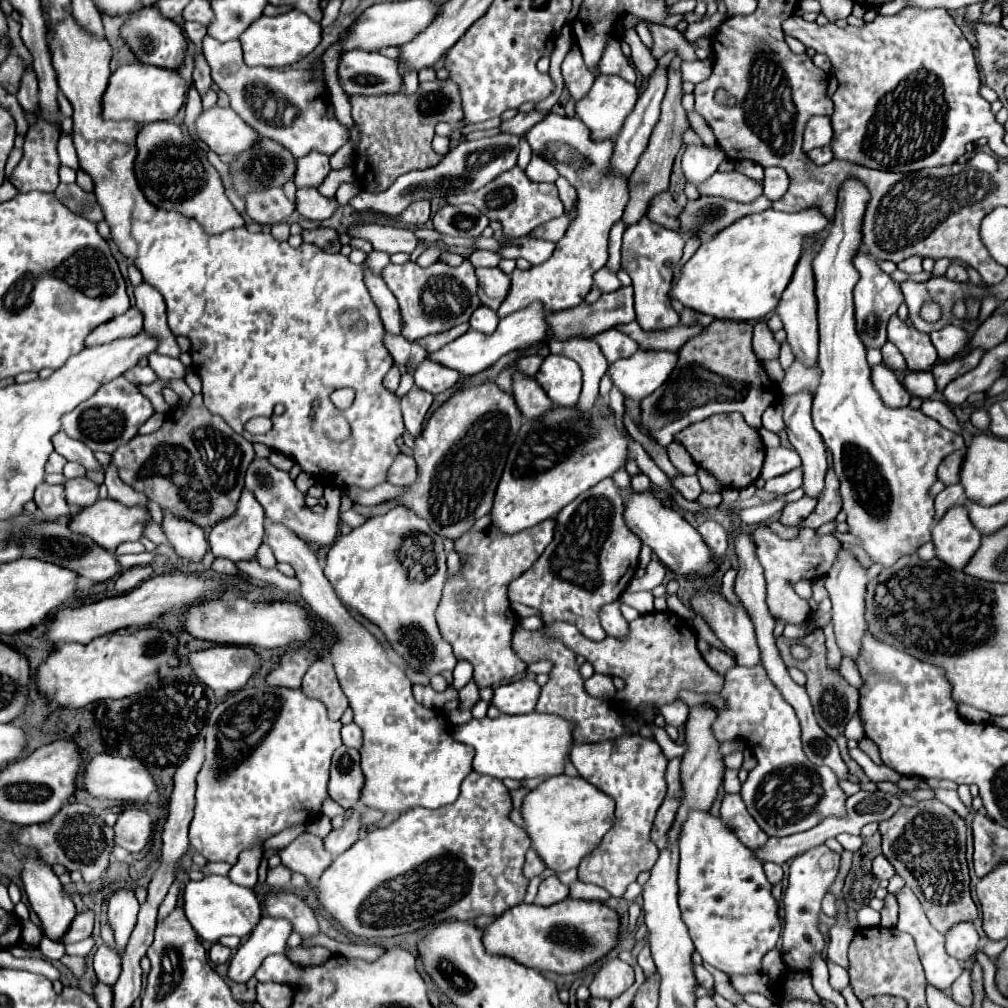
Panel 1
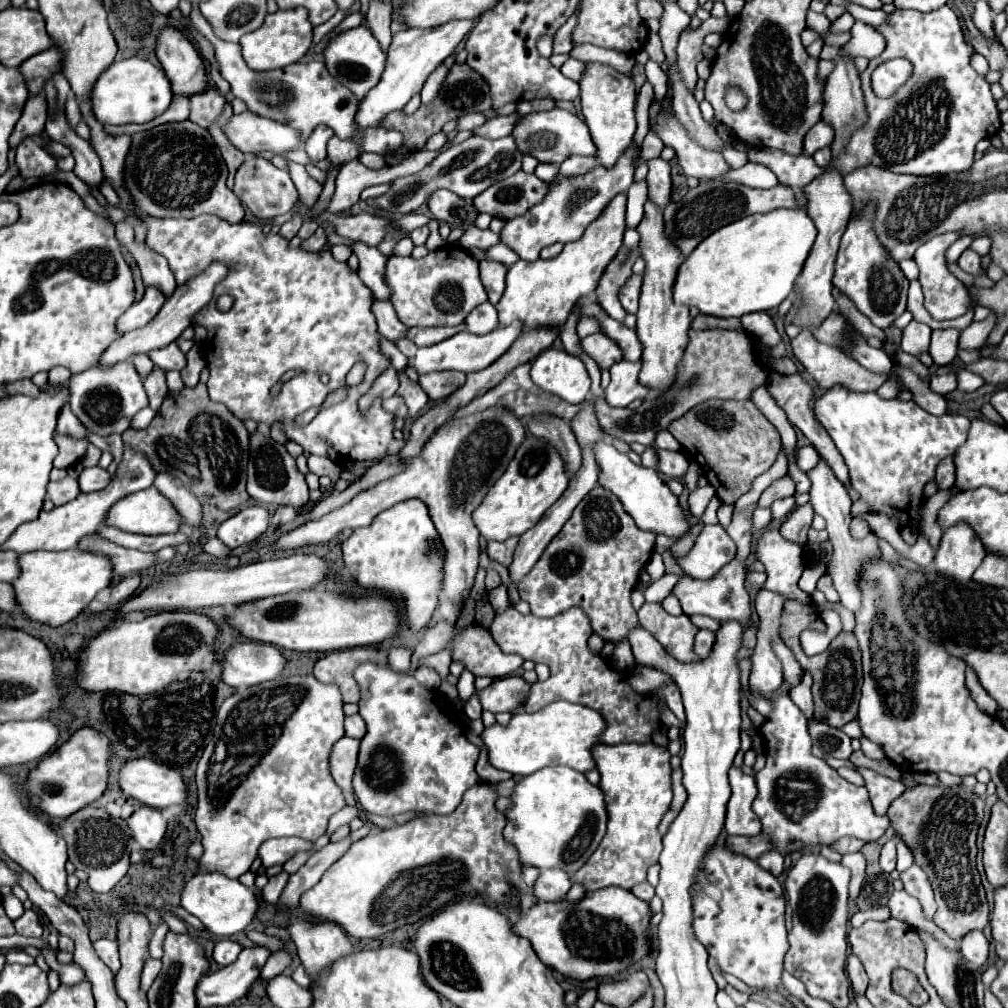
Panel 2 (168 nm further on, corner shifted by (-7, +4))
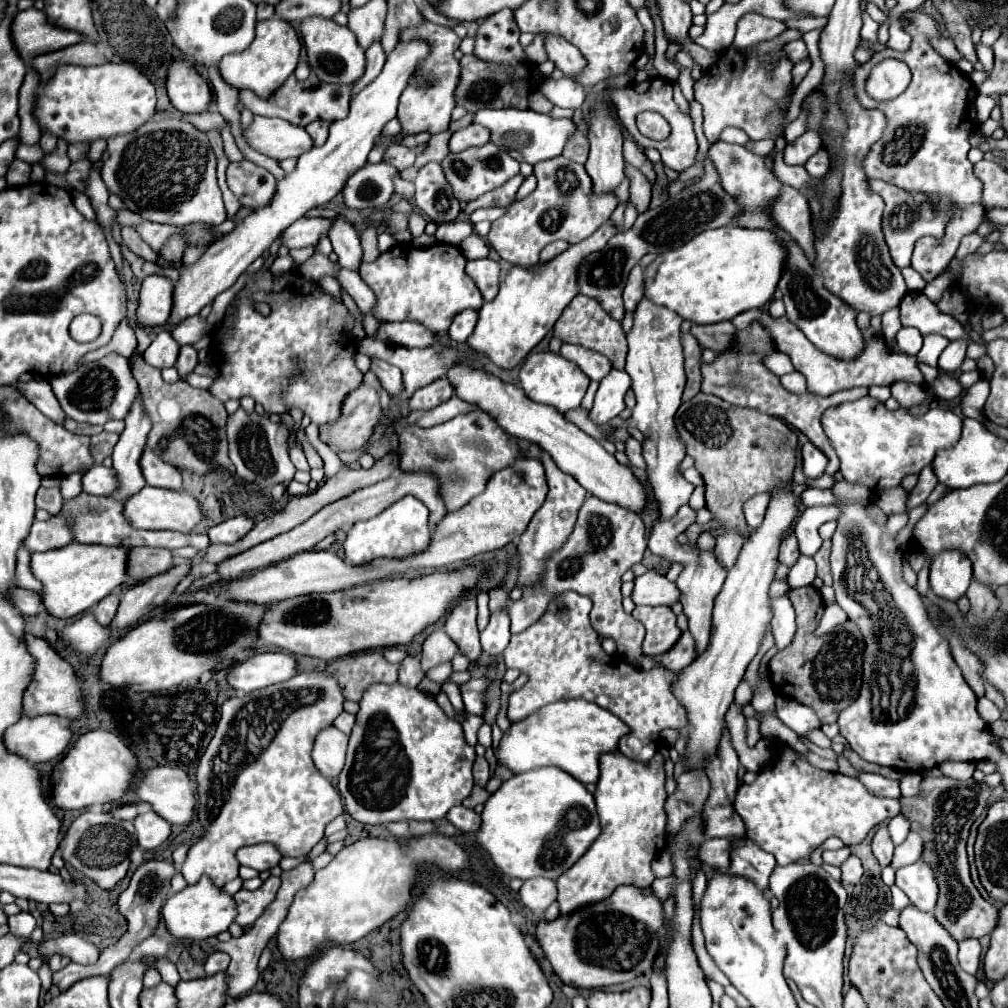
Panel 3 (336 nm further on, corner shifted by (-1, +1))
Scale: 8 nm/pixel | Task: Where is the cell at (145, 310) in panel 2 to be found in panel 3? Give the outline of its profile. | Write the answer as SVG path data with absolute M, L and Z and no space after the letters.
M149 275L143 279L139 307L135 311L135 323L141 327L159 327L171 313L173 283L161 275Z

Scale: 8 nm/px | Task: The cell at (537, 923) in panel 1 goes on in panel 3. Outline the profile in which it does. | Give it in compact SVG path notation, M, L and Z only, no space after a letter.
M621 885L605 901L557 917L555 921L541 921L535 937L555 975L565 985L599 989L627 983L651 969L655 957L667 945L667 927L661 901L653 895L653 889Z

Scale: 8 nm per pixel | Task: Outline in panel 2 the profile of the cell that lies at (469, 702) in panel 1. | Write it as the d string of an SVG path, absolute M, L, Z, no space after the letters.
M473 694L473 698L469 698L469 702L465 704L465 714L467 714L467 718L471 718L471 720L475 720L475 718L481 718L481 712L483 712L483 708L481 708L481 704L479 704L479 698L477 698L477 694Z

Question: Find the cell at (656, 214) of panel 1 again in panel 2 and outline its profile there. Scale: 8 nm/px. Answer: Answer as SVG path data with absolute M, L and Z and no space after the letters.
M653 158L647 160L647 166L649 166L649 174L647 174L649 198L657 202L657 206L665 208L669 204L669 194L671 194L669 164L663 158Z

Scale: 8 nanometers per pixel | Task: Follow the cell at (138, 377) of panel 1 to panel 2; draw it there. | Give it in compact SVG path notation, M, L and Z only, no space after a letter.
M153 369L153 371L143 381L145 390L149 399L149 406L157 412L163 398L165 398L165 392L167 392L167 384L165 384L165 372Z

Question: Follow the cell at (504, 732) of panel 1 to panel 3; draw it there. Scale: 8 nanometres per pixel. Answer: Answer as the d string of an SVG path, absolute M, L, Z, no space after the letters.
M567 699L541 707L523 721L511 723L511 729L503 733L501 743L495 749L495 757L497 763L511 773L555 765L581 783L597 783L599 755L605 751L615 751L619 737L623 737L627 731L629 727L607 709L583 699Z

